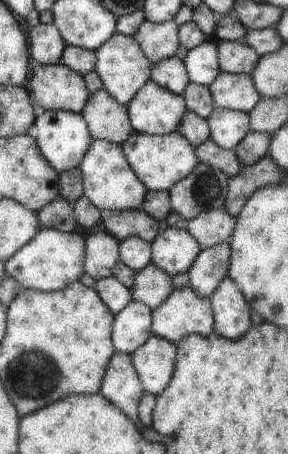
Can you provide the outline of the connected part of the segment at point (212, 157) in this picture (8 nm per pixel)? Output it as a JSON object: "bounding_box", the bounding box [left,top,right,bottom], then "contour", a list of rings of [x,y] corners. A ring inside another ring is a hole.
{"bounding_box":[195,137,244,178],"contour":[[[211,137],[203,144],[195,146],[195,149],[198,151],[200,162],[210,164],[213,169],[224,172],[230,178],[243,171],[244,165],[235,151],[224,149]]]}

